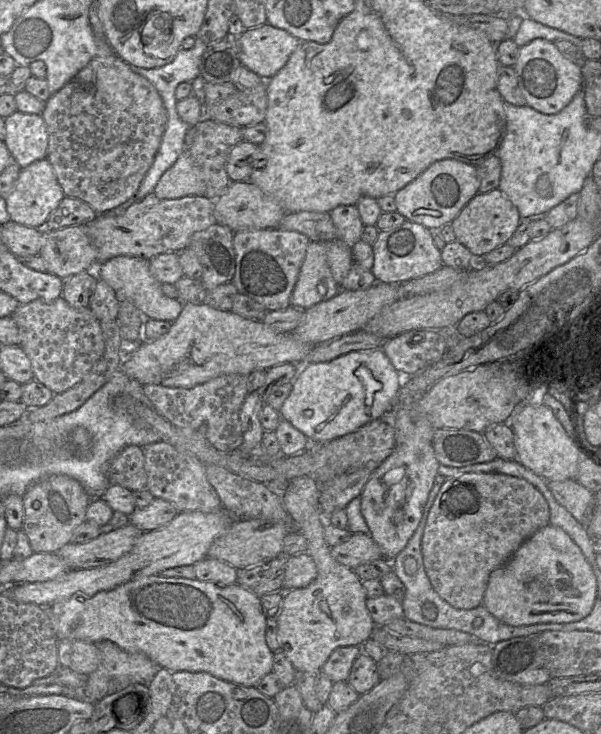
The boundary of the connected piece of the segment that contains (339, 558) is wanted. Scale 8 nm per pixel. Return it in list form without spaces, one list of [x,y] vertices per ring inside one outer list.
[[[363,533],[352,534],[347,541],[331,547],[330,553],[337,562],[352,570],[359,565],[383,558],[382,551],[377,543],[369,534]]]

